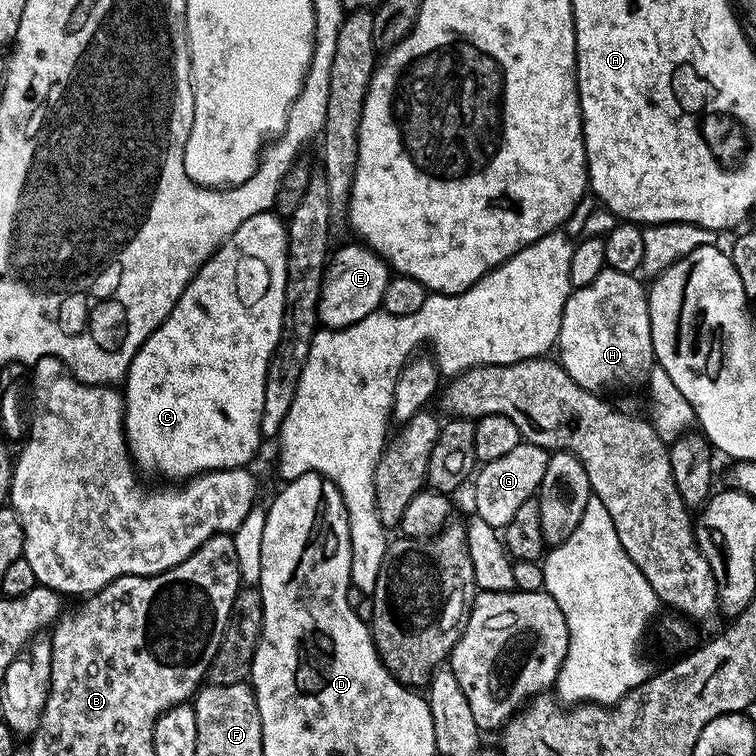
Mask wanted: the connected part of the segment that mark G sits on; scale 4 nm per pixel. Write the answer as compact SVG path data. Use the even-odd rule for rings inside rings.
M522 442L508 451L503 458L494 458L494 462L483 465L475 473L476 480L476 509L475 515L482 518L482 522L490 522L498 530L504 529L514 518L518 506L522 502L533 499L539 493L542 474L546 474L546 462L549 449L539 448L533 444Z

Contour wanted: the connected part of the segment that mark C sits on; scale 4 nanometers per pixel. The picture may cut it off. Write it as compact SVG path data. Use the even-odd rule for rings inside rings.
M275 211L259 212L254 218L246 218L238 230L227 240L200 269L197 270L186 290L178 298L174 310L146 338L146 342L134 354L128 367L128 374L122 381L124 398L124 440L128 443L128 452L132 462L141 473L153 472L156 476L165 476L168 482L187 482L202 472L217 472L219 468L243 468L251 465L252 455L260 448L262 437L262 398L266 386L266 370L272 357L274 346L282 330L284 313L284 295L286 294L286 262L288 261L288 230L285 221Z

